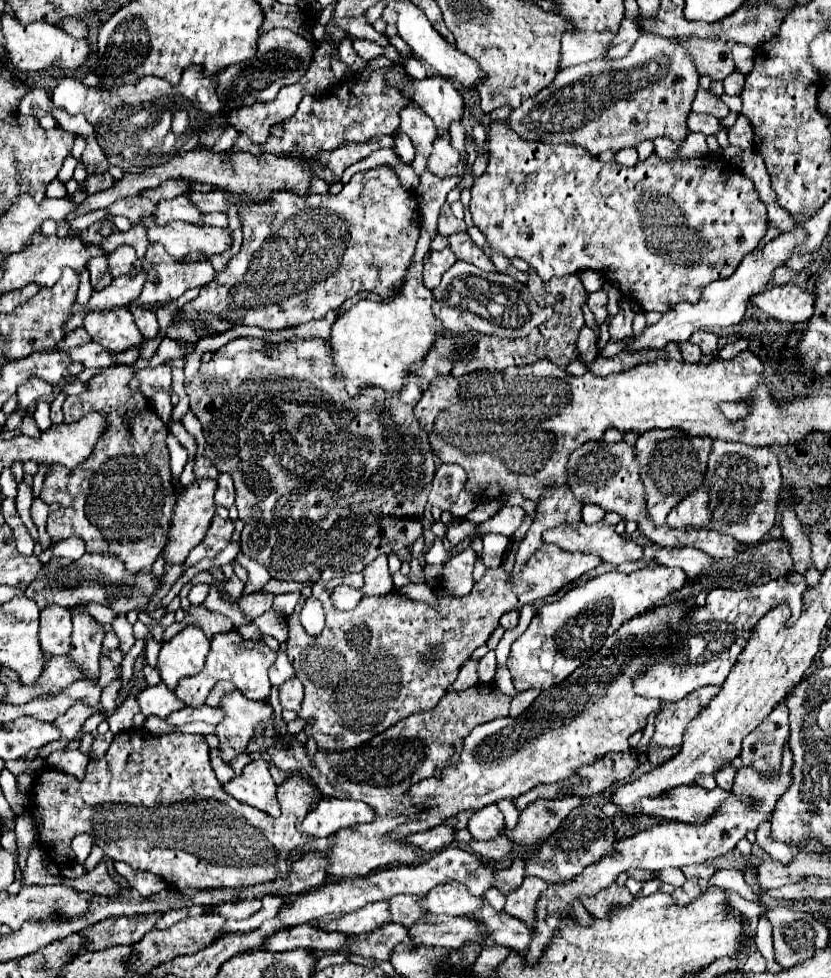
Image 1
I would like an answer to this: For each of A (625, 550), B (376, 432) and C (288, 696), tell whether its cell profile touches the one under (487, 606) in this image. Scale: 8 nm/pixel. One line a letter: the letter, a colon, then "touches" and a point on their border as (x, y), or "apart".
A: touches (574, 551)
B: touches (337, 576)
C: touches (303, 691)

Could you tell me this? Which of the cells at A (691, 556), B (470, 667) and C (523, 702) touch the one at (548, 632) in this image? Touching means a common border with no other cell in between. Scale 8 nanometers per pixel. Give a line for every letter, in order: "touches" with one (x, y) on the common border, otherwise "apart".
A: touches (676, 566)
B: apart
C: touches (529, 689)

